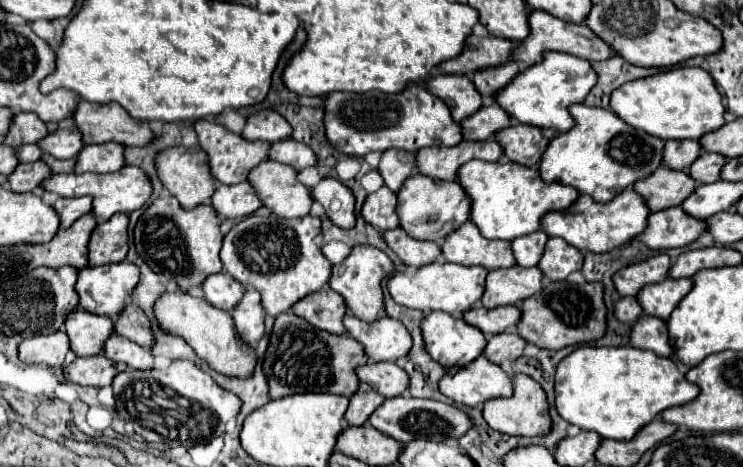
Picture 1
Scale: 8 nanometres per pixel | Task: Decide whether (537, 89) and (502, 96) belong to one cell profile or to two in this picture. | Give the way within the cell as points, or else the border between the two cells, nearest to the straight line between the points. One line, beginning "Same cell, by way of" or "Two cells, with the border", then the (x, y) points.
Same cell, by way of (519, 94)

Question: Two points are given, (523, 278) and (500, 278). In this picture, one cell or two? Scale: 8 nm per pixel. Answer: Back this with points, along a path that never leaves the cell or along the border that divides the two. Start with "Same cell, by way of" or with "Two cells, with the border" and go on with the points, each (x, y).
Same cell, by way of (512, 276)

